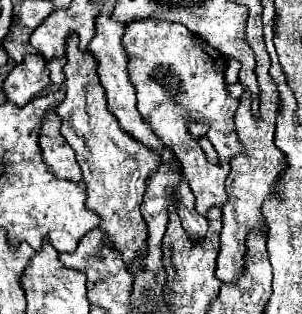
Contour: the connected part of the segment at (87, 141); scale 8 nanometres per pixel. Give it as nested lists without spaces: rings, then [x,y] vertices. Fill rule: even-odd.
[[[67,36],[65,48],[65,100],[57,106],[57,114],[63,122],[61,136],[75,150],[77,162],[83,170],[83,182],[87,184],[87,208],[101,216],[99,228],[105,230],[109,246],[121,252],[125,264],[137,258],[137,252],[145,252],[147,224],[139,212],[145,182],[159,166],[159,156],[131,138],[117,126],[117,118],[109,114],[105,102],[105,90],[97,76],[95,58],[79,48],[79,36]]]

